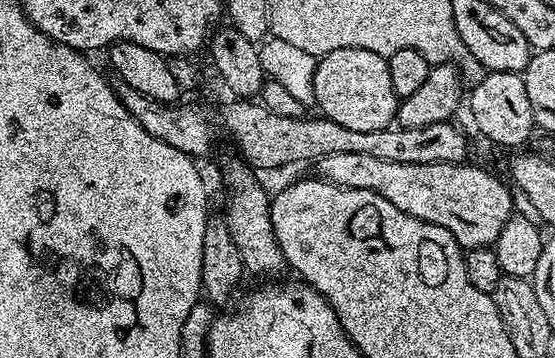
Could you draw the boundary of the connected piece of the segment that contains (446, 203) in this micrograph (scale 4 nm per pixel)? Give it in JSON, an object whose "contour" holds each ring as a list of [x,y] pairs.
{"contour":[[[336,152],[317,159],[316,174],[322,181],[337,186],[376,192],[376,196],[384,196],[388,204],[396,204],[400,212],[448,228],[459,246],[466,250],[493,247],[504,224],[508,224],[516,210],[511,187],[496,175],[470,165],[461,162],[396,164],[392,160],[379,160],[377,156],[363,156],[361,152]]]}

